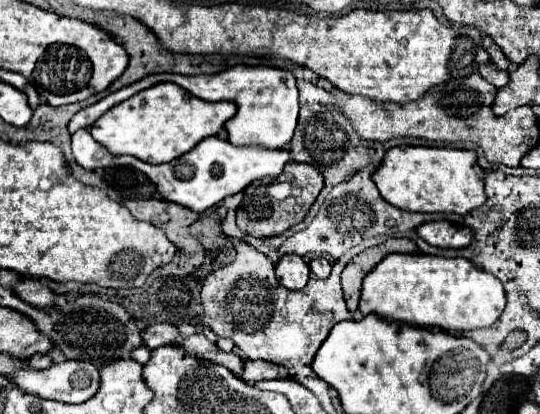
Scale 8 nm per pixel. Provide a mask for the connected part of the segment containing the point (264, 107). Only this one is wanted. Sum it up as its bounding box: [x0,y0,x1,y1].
[68,66,298,150]

